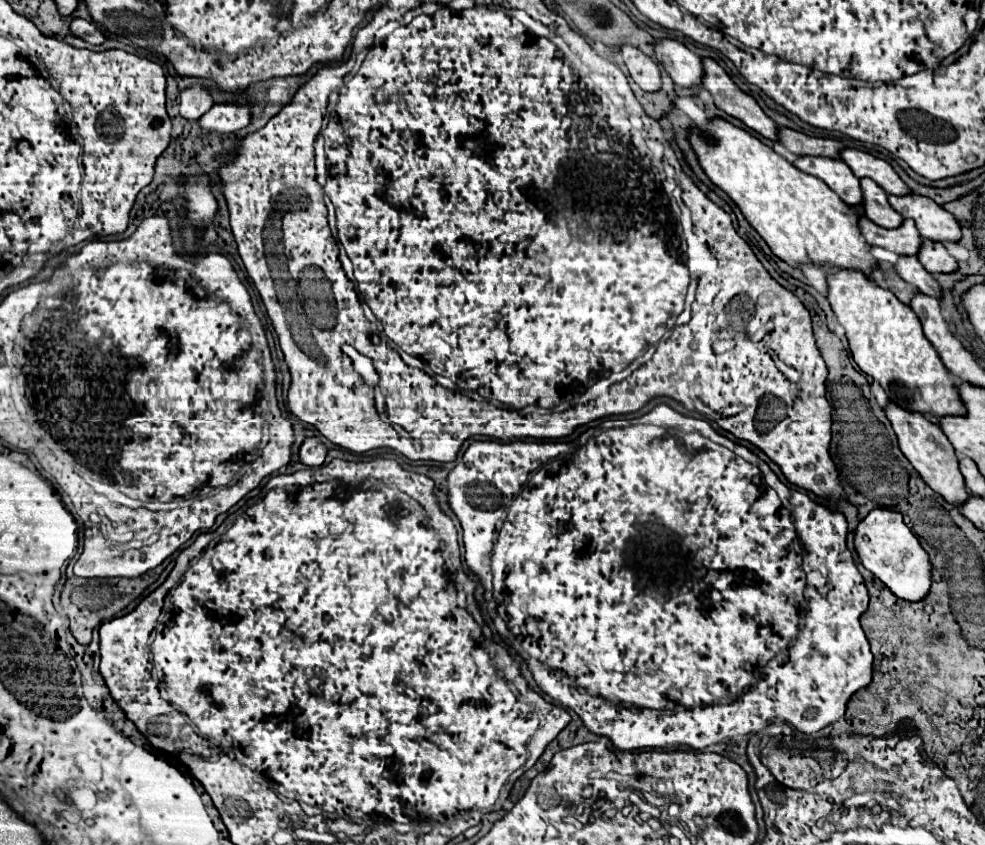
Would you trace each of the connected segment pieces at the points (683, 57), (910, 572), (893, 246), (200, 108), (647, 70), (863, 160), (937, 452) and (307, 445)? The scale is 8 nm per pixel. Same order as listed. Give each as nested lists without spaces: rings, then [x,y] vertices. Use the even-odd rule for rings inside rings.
[[[665,38],[655,44],[655,56],[659,64],[667,70],[671,80],[681,88],[701,88],[703,86],[703,64],[697,54],[685,48],[681,42]]]
[[[875,508],[859,524],[855,534],[855,550],[861,564],[879,578],[897,598],[907,602],[921,602],[931,590],[931,560],[929,554],[919,544],[917,536],[905,526],[903,518],[895,510]]]
[[[861,218],[859,226],[861,226],[865,240],[871,246],[881,246],[899,256],[917,256],[919,248],[923,246],[923,238],[919,236],[919,230],[915,228],[911,220],[905,220],[899,228],[893,228],[893,230],[879,228],[867,218]]]
[[[193,84],[181,92],[181,116],[187,120],[199,120],[213,106],[209,90],[201,84]]]
[[[621,46],[621,54],[623,54],[623,62],[629,70],[629,76],[637,82],[637,86],[645,92],[659,92],[661,90],[661,72],[659,66],[645,56],[641,50],[637,50],[635,46]]]
[[[845,148],[841,152],[841,160],[849,164],[849,168],[853,170],[853,174],[857,178],[871,178],[873,182],[877,182],[887,194],[893,196],[907,196],[913,194],[911,188],[897,176],[897,172],[891,168],[891,164],[887,164],[881,158],[875,158],[867,152],[861,150],[853,150],[853,148]]]
[[[889,402],[889,408],[885,410],[885,414],[893,424],[901,452],[911,462],[911,466],[919,472],[923,482],[951,506],[959,508],[961,504],[965,504],[969,498],[969,490],[965,488],[965,480],[959,472],[959,460],[955,456],[955,450],[953,450],[951,442],[947,440],[947,436],[943,434],[943,430],[937,424],[929,422],[925,416],[911,414],[893,402]]]
[[[307,438],[299,450],[299,458],[309,468],[319,468],[327,458],[327,446],[319,438]]]

